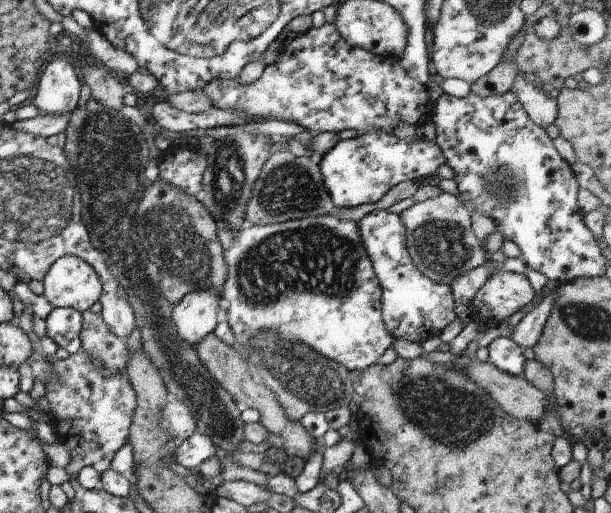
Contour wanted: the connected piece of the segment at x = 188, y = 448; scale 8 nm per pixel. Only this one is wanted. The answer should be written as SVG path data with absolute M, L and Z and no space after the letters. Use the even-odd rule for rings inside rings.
M195 431L186 440L177 444L171 460L194 473L197 466L204 459L215 456L215 452L216 446L205 436Z

